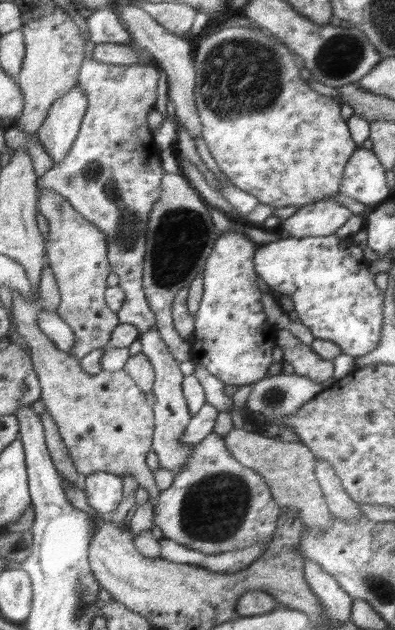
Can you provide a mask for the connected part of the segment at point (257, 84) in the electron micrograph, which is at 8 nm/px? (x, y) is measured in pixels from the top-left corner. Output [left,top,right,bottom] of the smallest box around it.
[193,26,358,208]

